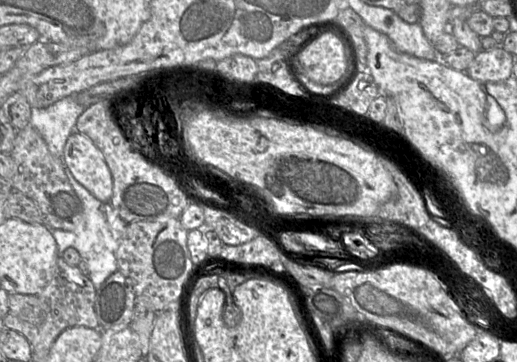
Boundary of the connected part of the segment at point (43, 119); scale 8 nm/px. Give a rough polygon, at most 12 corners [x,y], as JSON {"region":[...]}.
{"region":[[66,96],[32,108],[29,124],[62,157],[85,106]]}

